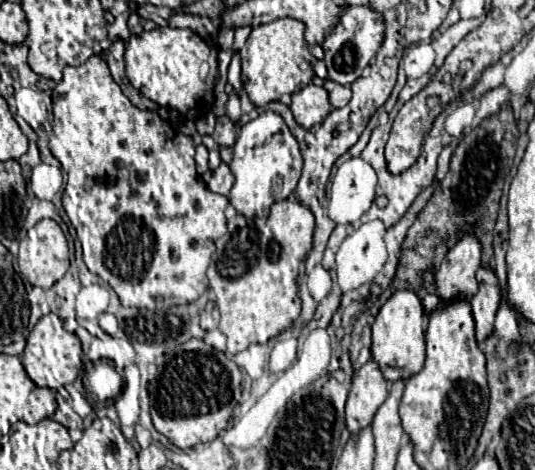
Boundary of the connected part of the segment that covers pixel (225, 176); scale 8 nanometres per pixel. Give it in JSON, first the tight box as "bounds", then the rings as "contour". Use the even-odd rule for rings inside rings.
{"bounds":[207,163,235,195],"contour":[[[221,163],[221,165],[213,171],[207,187],[209,187],[213,193],[229,195],[233,183],[235,183],[235,179],[233,179],[233,175],[231,175],[231,171],[229,171],[229,165],[227,165],[227,163]]]}

